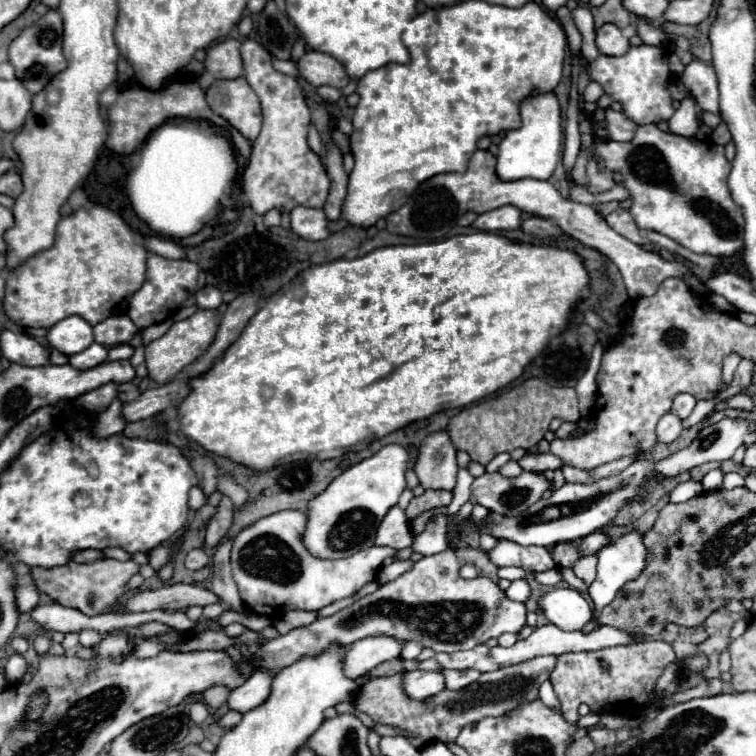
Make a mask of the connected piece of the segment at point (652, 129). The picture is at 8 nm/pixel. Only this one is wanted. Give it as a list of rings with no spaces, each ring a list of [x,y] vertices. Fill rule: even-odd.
[[[647,124],[637,128],[631,142],[613,142],[613,140],[599,142],[597,154],[605,160],[605,170],[597,172],[595,160],[587,164],[587,178],[589,178],[587,190],[591,194],[599,194],[613,188],[615,186],[613,172],[619,170],[625,176],[623,186],[631,192],[633,198],[633,206],[629,212],[639,228],[665,234],[697,254],[711,254],[711,256],[725,258],[725,256],[733,256],[743,248],[743,210],[733,202],[727,188],[731,162],[725,158],[723,146],[717,146],[709,140],[689,142],[683,136],[659,130],[655,124]]]

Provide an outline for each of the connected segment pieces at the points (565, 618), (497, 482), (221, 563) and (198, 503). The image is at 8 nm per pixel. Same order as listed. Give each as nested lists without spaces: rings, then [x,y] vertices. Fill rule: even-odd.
[[[555,588],[539,596],[537,606],[549,624],[559,630],[581,630],[593,616],[587,600],[573,588]]]
[[[485,472],[483,476],[475,478],[471,494],[479,494],[479,504],[487,510],[503,516],[517,516],[537,502],[549,490],[549,486],[551,482],[545,476],[537,476],[533,472],[523,472],[517,478],[507,478],[499,472]]]
[[[231,540],[223,542],[215,556],[213,556],[213,568],[215,568],[215,574],[213,574],[213,580],[211,580],[211,592],[221,600],[221,604],[225,604],[227,608],[235,610],[235,612],[243,612],[243,614],[249,614],[245,604],[241,602],[241,596],[239,596],[239,590],[237,590],[237,584],[233,582],[233,576],[231,576],[231,568],[229,568],[229,554],[231,554]]]
[[[195,486],[195,488],[189,492],[189,508],[191,508],[191,510],[199,510],[203,504],[205,504],[205,494],[203,494],[201,488]]]

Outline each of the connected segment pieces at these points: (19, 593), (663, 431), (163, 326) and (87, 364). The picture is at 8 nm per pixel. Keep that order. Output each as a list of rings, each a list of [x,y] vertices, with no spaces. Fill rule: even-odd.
[[[35,586],[33,588],[15,588],[15,598],[17,598],[19,612],[31,612],[39,602],[39,592]]]
[[[669,410],[667,414],[663,414],[663,418],[659,420],[657,424],[657,436],[659,436],[659,442],[673,442],[675,438],[679,438],[683,430],[683,424],[681,424],[681,418],[677,414],[673,414],[673,410]]]
[[[165,320],[165,322],[159,322],[159,324],[153,324],[153,326],[145,328],[145,330],[143,330],[145,334],[141,334],[141,336],[145,338],[145,344],[149,344],[151,340],[161,338],[169,328],[171,328],[171,320]]]
[[[93,342],[89,348],[85,348],[83,352],[79,354],[73,354],[69,356],[69,364],[77,370],[89,370],[89,368],[95,368],[99,364],[103,364],[107,360],[107,348]]]

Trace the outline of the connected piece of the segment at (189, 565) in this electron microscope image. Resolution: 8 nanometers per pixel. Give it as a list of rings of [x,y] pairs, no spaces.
[[[203,548],[191,550],[191,552],[187,554],[187,558],[185,558],[185,568],[187,568],[187,570],[201,570],[201,568],[207,566],[207,564],[209,564],[209,556],[205,554]]]

